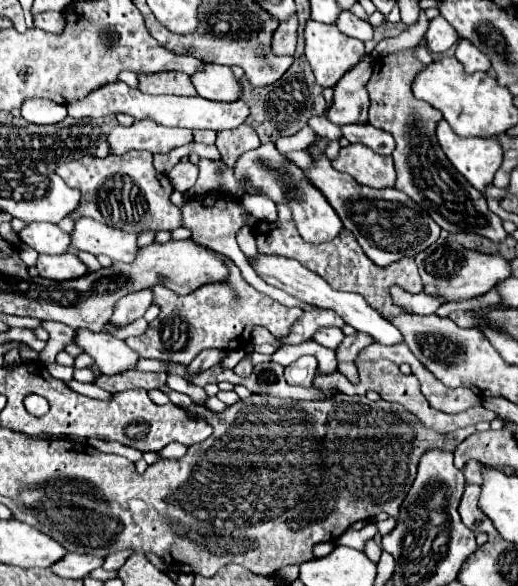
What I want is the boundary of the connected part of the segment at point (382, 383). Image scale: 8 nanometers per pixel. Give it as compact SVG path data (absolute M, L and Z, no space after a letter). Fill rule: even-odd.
M377 359L377 361L355 361L355 365L357 365L357 371L359 371L359 383L351 383L351 381L349 381L345 375L341 375L339 371L333 371L333 373L329 373L329 375L323 375L323 373L319 373L319 369L317 369L315 379L313 379L313 387L317 387L317 389L335 389L335 391L341 391L341 393L345 393L345 395L365 395L369 389L375 389L375 391L381 395L381 399L391 401L391 403L401 403L407 411L411 411L413 415L417 415L425 427L435 429L435 431L441 431L441 433L455 431L455 429L461 429L461 427L467 427L467 425L477 425L479 421L489 421L489 423L491 423L493 419L497 419L497 413L485 409L483 405L471 407L471 409L467 409L467 411L463 411L463 413L457 413L457 415L449 415L449 413L443 413L443 411L433 409L433 407L429 405L429 401L423 397L423 393L419 391L419 381L417 381L417 377L415 377L415 375L409 375L409 377L403 375L403 373L399 371L399 367L397 367L395 363L391 363L391 361L387 361L387 359Z

